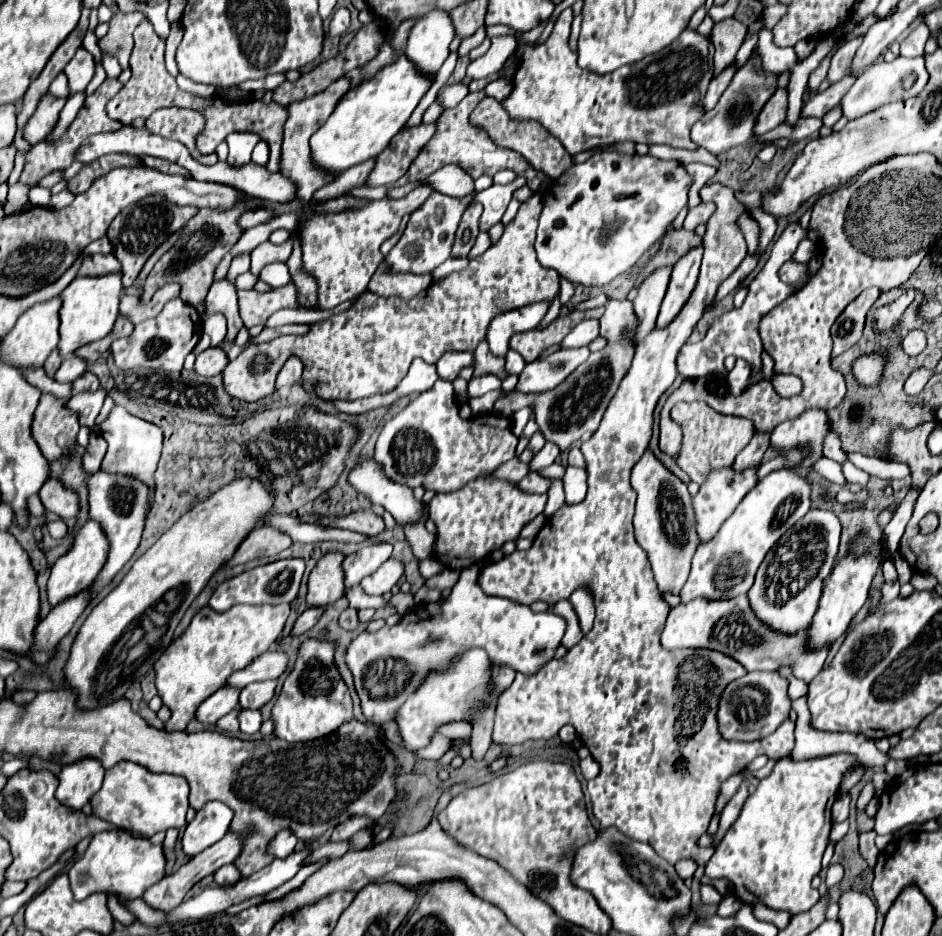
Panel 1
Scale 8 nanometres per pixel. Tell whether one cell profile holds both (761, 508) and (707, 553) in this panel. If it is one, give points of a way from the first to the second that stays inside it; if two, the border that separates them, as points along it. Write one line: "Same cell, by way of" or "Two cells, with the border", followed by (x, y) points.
Same cell, by way of (735, 541)

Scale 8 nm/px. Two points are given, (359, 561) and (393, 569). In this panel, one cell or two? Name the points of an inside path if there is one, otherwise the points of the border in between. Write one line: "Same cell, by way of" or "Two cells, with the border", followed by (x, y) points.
Two cells, with the border (360, 585), (360, 582), (366, 576), (376, 572), (391, 557)

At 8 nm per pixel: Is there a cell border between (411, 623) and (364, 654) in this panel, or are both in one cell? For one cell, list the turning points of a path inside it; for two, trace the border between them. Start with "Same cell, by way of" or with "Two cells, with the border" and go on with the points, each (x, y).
Same cell, by way of (390, 643)

